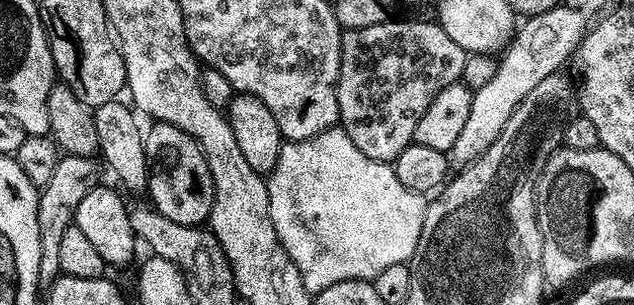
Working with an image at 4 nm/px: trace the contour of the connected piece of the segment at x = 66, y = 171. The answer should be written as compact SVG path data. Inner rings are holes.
M61 156L60 162L54 167L50 175L50 183L46 183L39 190L40 202L38 203L38 239L40 240L40 262L38 275L41 286L47 287L61 276L59 262L59 243L62 240L62 231L70 227L76 220L78 203L82 203L82 195L90 191L101 180L101 166L96 166L95 156L74 157Z

